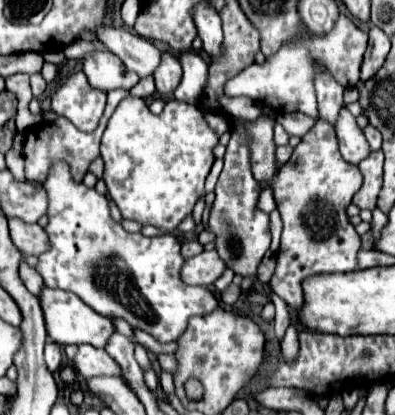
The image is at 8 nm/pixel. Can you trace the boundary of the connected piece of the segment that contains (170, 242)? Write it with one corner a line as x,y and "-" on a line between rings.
56,162
52,166
44,188
50,202
46,232
52,248
40,256
36,270
42,276
46,288
74,292
98,314
104,314
108,318
120,316
130,326
138,326
152,334
158,342
174,342
186,330
190,316
202,316
216,310
218,300
212,290
188,286
182,282
180,268
184,258
180,254
180,242
172,234
162,234
154,238
146,238
140,232
128,234
118,222
112,220
108,198
98,194
94,188
86,188
84,184
74,182
70,176
70,168
64,162

